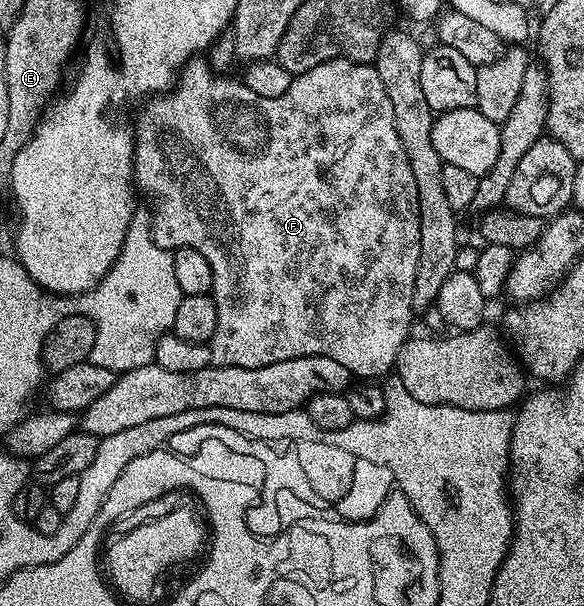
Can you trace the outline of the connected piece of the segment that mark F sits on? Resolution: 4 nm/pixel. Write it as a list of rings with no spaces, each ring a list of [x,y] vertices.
[[[195,57],[182,68],[176,85],[165,93],[159,93],[147,98],[141,104],[142,112],[138,115],[138,124],[133,124],[134,132],[134,182],[137,190],[142,191],[154,202],[152,206],[152,226],[156,245],[165,251],[173,252],[180,247],[191,247],[208,261],[208,269],[212,269],[212,289],[210,298],[216,305],[216,333],[212,333],[210,342],[210,361],[216,367],[239,367],[240,369],[256,369],[264,365],[276,365],[276,361],[292,361],[296,357],[332,357],[332,361],[340,361],[344,369],[350,371],[351,376],[362,381],[378,381],[389,376],[395,370],[397,353],[406,339],[412,335],[410,322],[416,318],[413,307],[413,285],[416,280],[416,263],[420,258],[420,213],[418,212],[418,193],[416,191],[416,177],[412,177],[412,165],[408,165],[408,153],[404,153],[404,145],[400,145],[400,133],[396,133],[396,121],[392,117],[392,101],[388,101],[388,92],[384,89],[384,81],[380,81],[380,73],[368,63],[353,63],[347,59],[333,59],[316,65],[316,69],[308,69],[308,73],[295,75],[288,85],[288,93],[280,93],[280,97],[256,97],[252,89],[245,82],[234,79],[221,79],[214,75],[214,71],[202,60]]]

